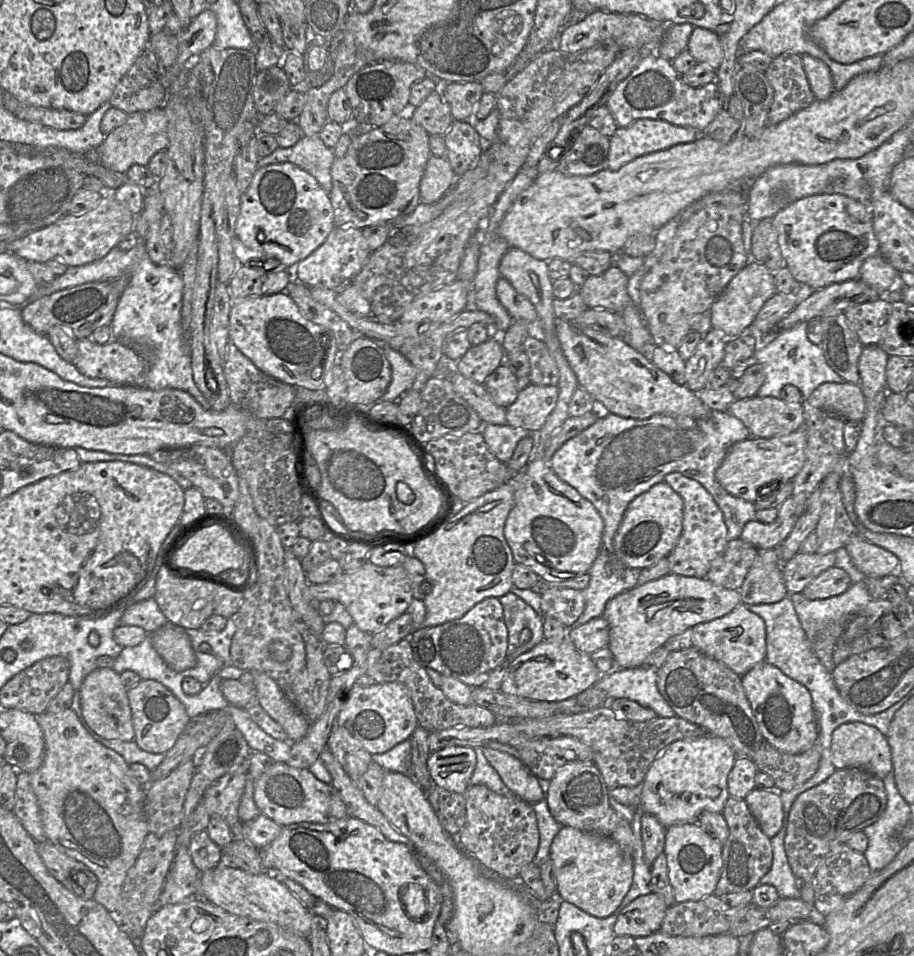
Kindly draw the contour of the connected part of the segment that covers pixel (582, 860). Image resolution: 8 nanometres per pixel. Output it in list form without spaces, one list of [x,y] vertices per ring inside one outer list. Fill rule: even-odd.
[[[562,827],[551,844],[549,856],[553,863],[556,891],[564,901],[594,917],[612,915],[631,887],[633,858],[609,837]]]

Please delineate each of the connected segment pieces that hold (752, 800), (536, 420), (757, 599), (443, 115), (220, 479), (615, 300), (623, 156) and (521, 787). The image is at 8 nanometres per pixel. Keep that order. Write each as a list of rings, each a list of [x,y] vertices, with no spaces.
[[[754,788],[745,801],[762,832],[770,839],[774,837],[782,827],[784,815],[779,792]]]
[[[529,384],[522,389],[515,402],[506,408],[506,424],[531,432],[539,432],[556,406],[557,385]]]
[[[776,548],[758,550],[753,565],[738,589],[742,603],[771,604],[788,596],[782,573],[783,563]]]
[[[440,89],[432,92],[418,107],[411,108],[411,119],[430,136],[444,136],[454,122],[450,106]]]
[[[194,444],[186,448],[161,449],[150,457],[188,479],[205,498],[219,501],[223,507],[233,507],[239,497],[238,474],[228,455],[219,448]]]
[[[611,265],[600,275],[590,275],[578,291],[588,308],[621,314],[631,302],[628,281],[629,277],[619,267]]]
[[[637,119],[627,127],[617,127],[609,138],[607,169],[617,171],[637,157],[665,150],[677,144],[692,142],[700,135],[701,133],[693,127],[677,126],[664,120]]]
[[[488,746],[482,748],[489,763],[514,795],[531,805],[544,799],[538,778],[520,759]]]

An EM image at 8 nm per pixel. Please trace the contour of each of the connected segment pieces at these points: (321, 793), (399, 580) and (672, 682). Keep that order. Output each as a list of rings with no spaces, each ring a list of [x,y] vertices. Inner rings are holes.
[[[273,762],[258,779],[254,780],[254,801],[262,814],[280,826],[310,822],[330,823],[349,815],[339,792],[318,780],[309,769],[298,769],[286,763]]]
[[[367,561],[355,571],[344,572],[335,581],[309,584],[303,592],[303,599],[314,603],[324,600],[340,602],[345,606],[358,629],[368,634],[375,634],[404,614],[413,597],[410,579],[402,565],[380,567]]]
[[[692,647],[670,652],[657,670],[657,687],[677,717],[725,740],[737,756],[751,758],[765,741],[741,677],[725,664]]]

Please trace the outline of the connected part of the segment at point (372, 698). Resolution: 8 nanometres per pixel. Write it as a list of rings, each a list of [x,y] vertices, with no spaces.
[[[399,682],[375,683],[367,687],[354,685],[338,714],[336,723],[347,729],[356,741],[372,755],[385,753],[397,744],[410,739],[418,726],[409,690]]]

